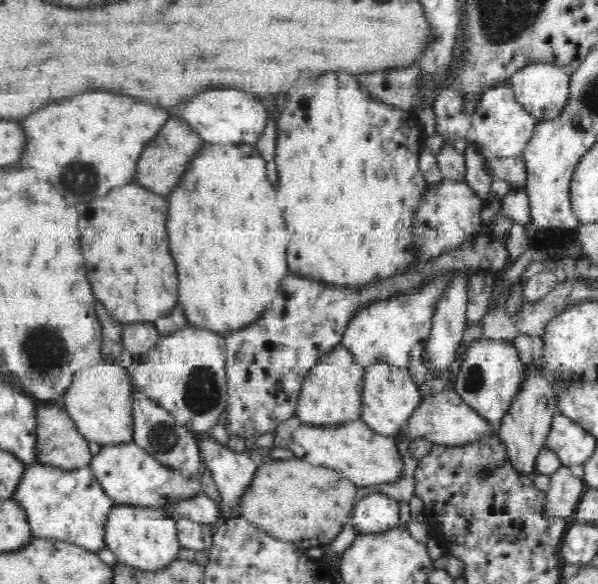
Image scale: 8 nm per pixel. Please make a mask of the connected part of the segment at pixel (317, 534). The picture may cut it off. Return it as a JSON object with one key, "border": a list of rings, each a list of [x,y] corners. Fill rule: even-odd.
{"border":[[[302,458],[288,460],[270,460],[259,463],[257,473],[253,475],[250,489],[242,497],[242,511],[239,517],[262,527],[270,536],[293,543],[303,550],[310,547],[322,547],[331,543],[342,527],[348,523],[353,513],[354,500],[357,498],[358,486],[331,467],[315,466]]]}

